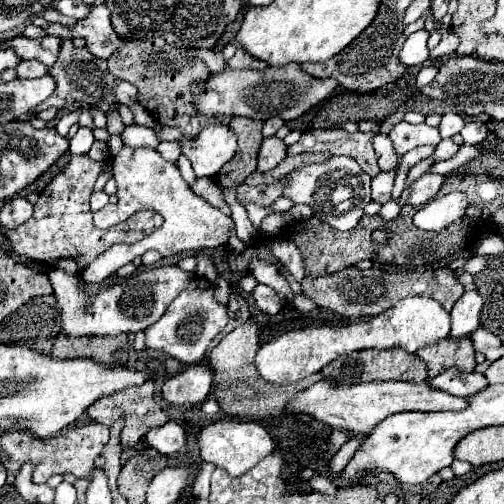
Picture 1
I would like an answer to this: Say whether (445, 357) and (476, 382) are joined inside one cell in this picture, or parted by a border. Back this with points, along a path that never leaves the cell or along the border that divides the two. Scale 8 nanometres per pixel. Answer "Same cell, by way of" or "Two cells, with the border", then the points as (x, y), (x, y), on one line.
Two cells, with the border (428, 380), (436, 378), (441, 372), (449, 368), (458, 368), (461, 372), (466, 373), (474, 372)

